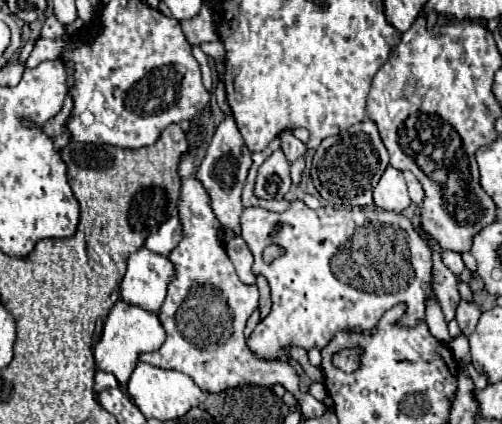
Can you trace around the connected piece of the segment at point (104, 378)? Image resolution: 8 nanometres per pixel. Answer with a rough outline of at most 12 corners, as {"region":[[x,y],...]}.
{"region":[[96,371],[94,375],[94,395],[110,387],[111,373]]}

